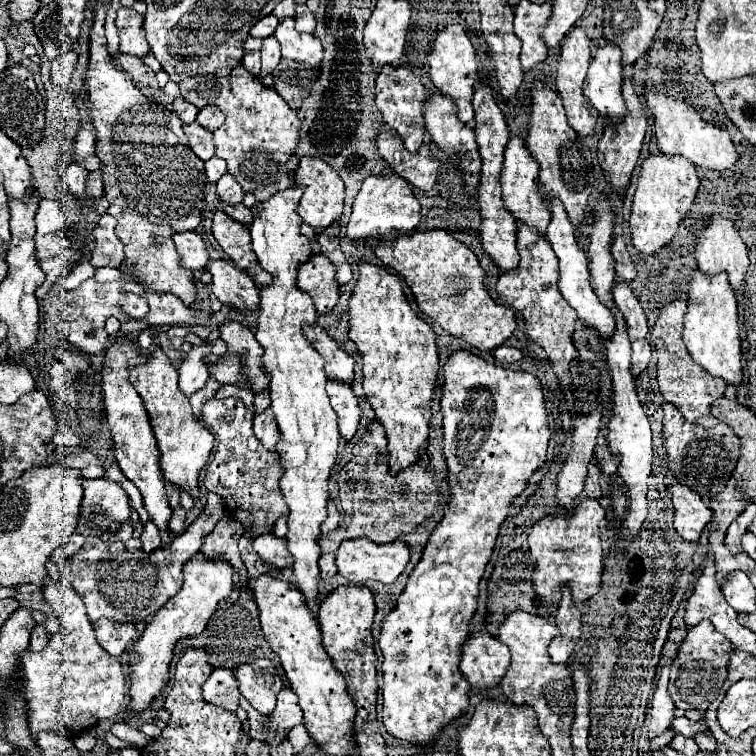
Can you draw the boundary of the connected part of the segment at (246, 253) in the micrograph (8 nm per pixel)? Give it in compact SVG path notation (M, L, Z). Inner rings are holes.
M217 210L213 216L213 236L235 262L235 266L247 272L259 286L271 282L271 276L257 262L257 256L251 248L251 234L243 224L231 220L223 210Z

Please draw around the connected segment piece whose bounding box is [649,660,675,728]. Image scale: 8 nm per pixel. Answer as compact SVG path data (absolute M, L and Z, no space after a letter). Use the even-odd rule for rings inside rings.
M669 660L663 668L661 668L661 676L659 676L659 682L657 682L657 688L655 688L655 696L653 696L653 702L651 702L651 714L649 714L649 726L671 726L671 720L675 718L673 710L675 710L675 704L669 696L669 690L667 690L667 682L669 682L669 666L671 666L673 660Z

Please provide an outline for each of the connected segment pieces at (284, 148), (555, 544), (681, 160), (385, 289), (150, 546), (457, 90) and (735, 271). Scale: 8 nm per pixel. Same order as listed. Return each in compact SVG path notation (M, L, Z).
M237 66L231 70L229 76L219 80L219 98L217 106L225 112L225 122L219 130L213 132L213 142L217 146L217 156L227 162L227 172L243 186L245 194L255 194L257 202L263 202L271 198L271 194L277 194L279 190L287 190L291 180L291 170L299 166L297 156L297 142L299 142L299 118L297 112L289 108L289 104L273 90L265 88L253 74L249 74L243 66Z
M583 500L575 514L543 518L531 528L529 554L535 568L533 588L539 600L549 604L561 602L561 586L569 586L575 602L585 602L597 594L603 574L603 548L599 538L599 522L605 520L605 508L597 500Z
M662 153L650 155L641 164L637 180L637 192L633 196L631 210L631 236L633 246L643 254L655 254L659 248L671 242L683 214L695 200L699 179L695 166L683 156L669 157Z
M359 264L359 280L349 300L349 340L355 342L357 352L363 358L363 390L375 412L375 420L383 424L387 436L387 452L389 452L389 472L397 476L401 470L411 468L421 452L427 448L429 430L431 430L431 400L439 376L439 360L437 360L437 344L431 326L417 316L417 312L407 302L401 280L387 272L383 266Z
M149 520L143 524L143 534L141 534L141 542L143 542L143 550L151 552L151 550L157 550L161 548L161 536L159 536L159 530L157 526Z
M459 24L445 26L435 38L433 52L429 54L429 78L441 94L449 96L455 102L459 120L471 122L473 120L471 94L473 94L473 82L477 78L477 64L475 64L475 48Z
M713 214L707 220L705 230L697 236L695 258L699 270L705 274L719 274L725 270L729 274L731 286L737 290L749 268L747 248L735 230L733 222L721 214Z

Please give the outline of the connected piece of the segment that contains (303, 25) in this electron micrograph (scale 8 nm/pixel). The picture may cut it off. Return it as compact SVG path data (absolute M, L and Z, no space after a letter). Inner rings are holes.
M297 4L295 10L297 10L297 14L295 14L295 26L297 26L297 30L299 32L313 32L315 26L317 26L313 12L305 4Z

